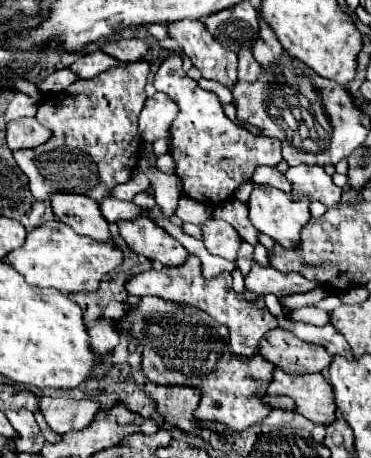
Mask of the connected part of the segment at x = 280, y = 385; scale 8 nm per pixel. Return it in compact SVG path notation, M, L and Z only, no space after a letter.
M274 367L274 377L266 389L268 395L288 395L296 401L296 411L314 423L334 421L334 389L320 373L286 375Z

